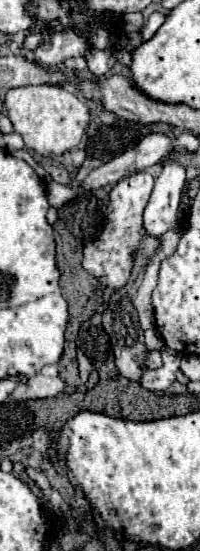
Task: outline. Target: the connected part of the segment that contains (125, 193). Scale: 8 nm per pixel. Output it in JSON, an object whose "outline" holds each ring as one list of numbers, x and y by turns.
{"outline":[[136,172,120,180,110,191,110,215,104,231,96,241,84,245,84,261,82,267,96,275,112,289,120,289,126,285,132,269,132,251,140,245,140,227,142,227,142,211,150,199,155,179,145,172]]}

